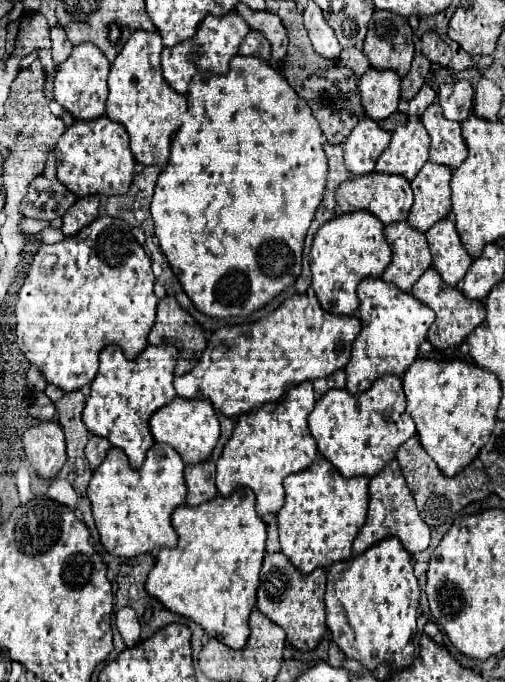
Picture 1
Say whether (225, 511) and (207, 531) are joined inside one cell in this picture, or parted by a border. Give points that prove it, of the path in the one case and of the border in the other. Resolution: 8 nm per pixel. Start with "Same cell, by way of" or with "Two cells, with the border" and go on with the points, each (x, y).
Same cell, by way of (218, 524)

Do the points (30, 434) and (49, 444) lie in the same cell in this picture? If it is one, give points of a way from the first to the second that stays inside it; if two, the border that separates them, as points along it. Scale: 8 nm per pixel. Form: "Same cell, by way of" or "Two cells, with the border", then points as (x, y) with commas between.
Same cell, by way of (41, 435)

